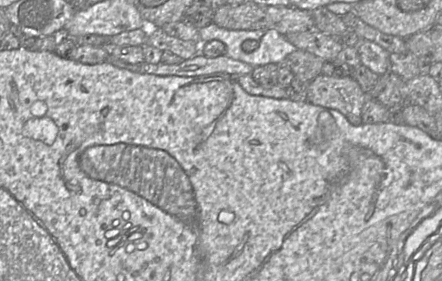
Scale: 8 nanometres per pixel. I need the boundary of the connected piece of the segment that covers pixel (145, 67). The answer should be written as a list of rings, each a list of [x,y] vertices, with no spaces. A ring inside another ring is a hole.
[[[201,53],[195,57],[183,60],[179,64],[129,64],[110,57],[106,60],[113,65],[127,69],[133,72],[154,74],[160,76],[208,76],[211,74],[228,74],[231,76],[240,76],[251,74],[254,67],[251,65],[232,59],[226,55],[218,57],[207,57]]]

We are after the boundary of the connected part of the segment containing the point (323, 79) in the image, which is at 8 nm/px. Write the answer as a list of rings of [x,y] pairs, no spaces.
[[[321,73],[308,84],[308,102],[339,111],[352,125],[362,124],[362,108],[366,100],[367,94],[351,76],[328,76]]]

